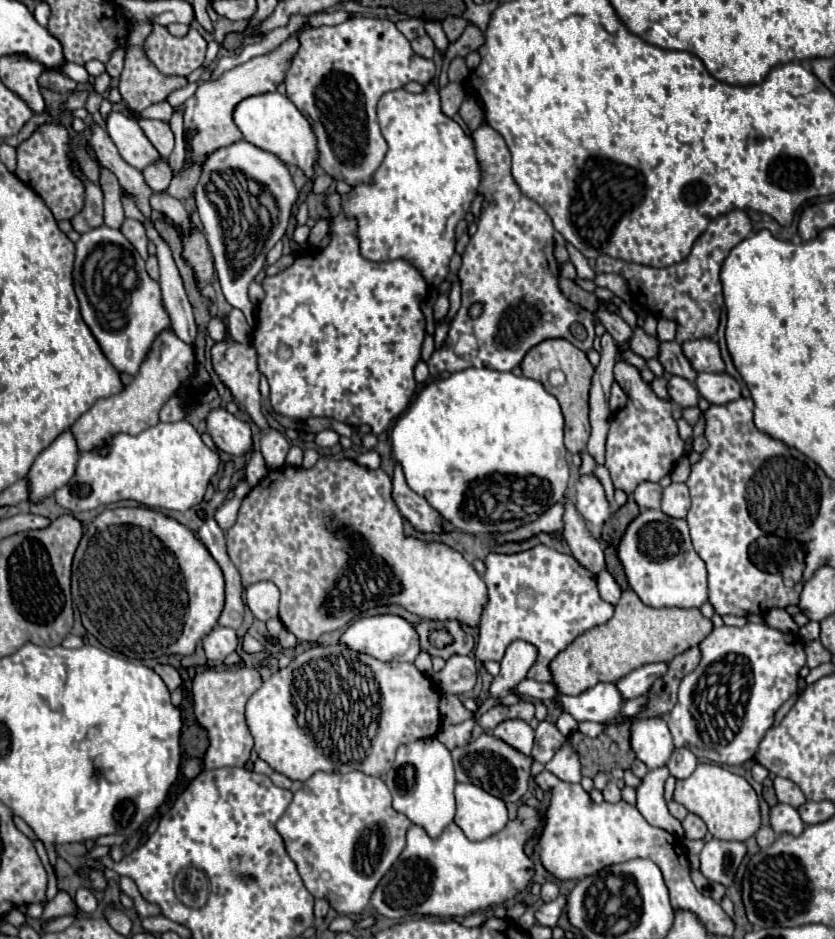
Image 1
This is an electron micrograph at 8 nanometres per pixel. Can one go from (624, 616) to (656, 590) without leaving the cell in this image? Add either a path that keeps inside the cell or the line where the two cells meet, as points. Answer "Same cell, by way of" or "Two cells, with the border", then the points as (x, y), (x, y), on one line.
Two cells, with the border (629, 589), (636, 592), (638, 598), (646, 606), (654, 608), (700, 609)

